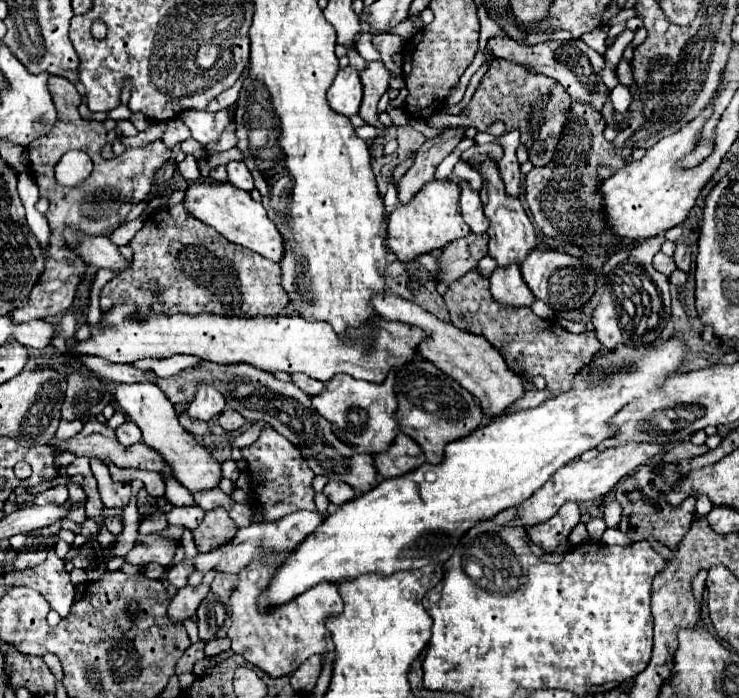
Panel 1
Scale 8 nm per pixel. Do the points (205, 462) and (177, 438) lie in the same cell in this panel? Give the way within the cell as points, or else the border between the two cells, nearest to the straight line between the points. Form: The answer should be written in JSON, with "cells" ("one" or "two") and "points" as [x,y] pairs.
{"cells":"one","points":[[187,456]]}

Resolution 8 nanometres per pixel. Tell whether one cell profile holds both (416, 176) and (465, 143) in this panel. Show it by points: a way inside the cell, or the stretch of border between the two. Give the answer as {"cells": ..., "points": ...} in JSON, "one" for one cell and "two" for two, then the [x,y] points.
{"cells":"two","points":[[434,180],[434,176],[439,164],[453,152],[453,150],[465,136]]}

